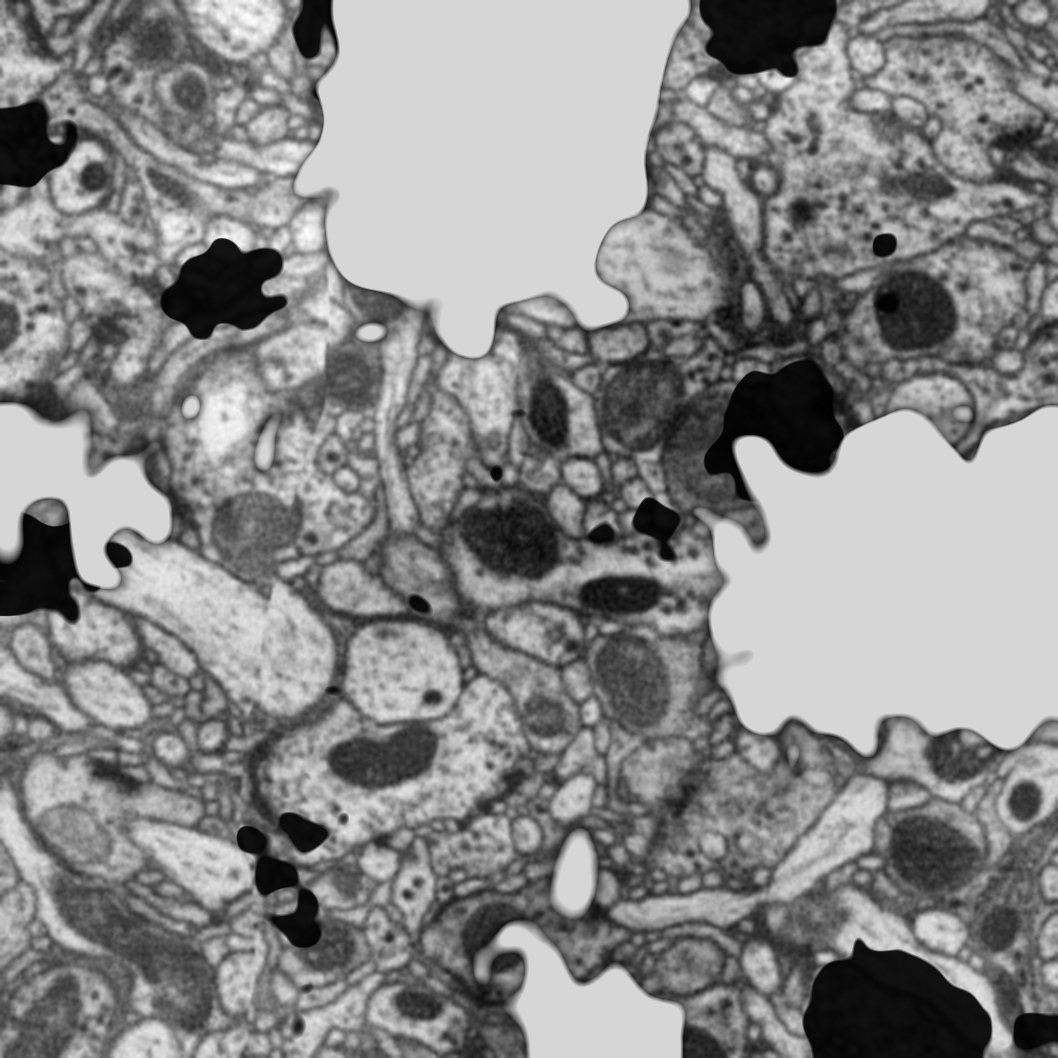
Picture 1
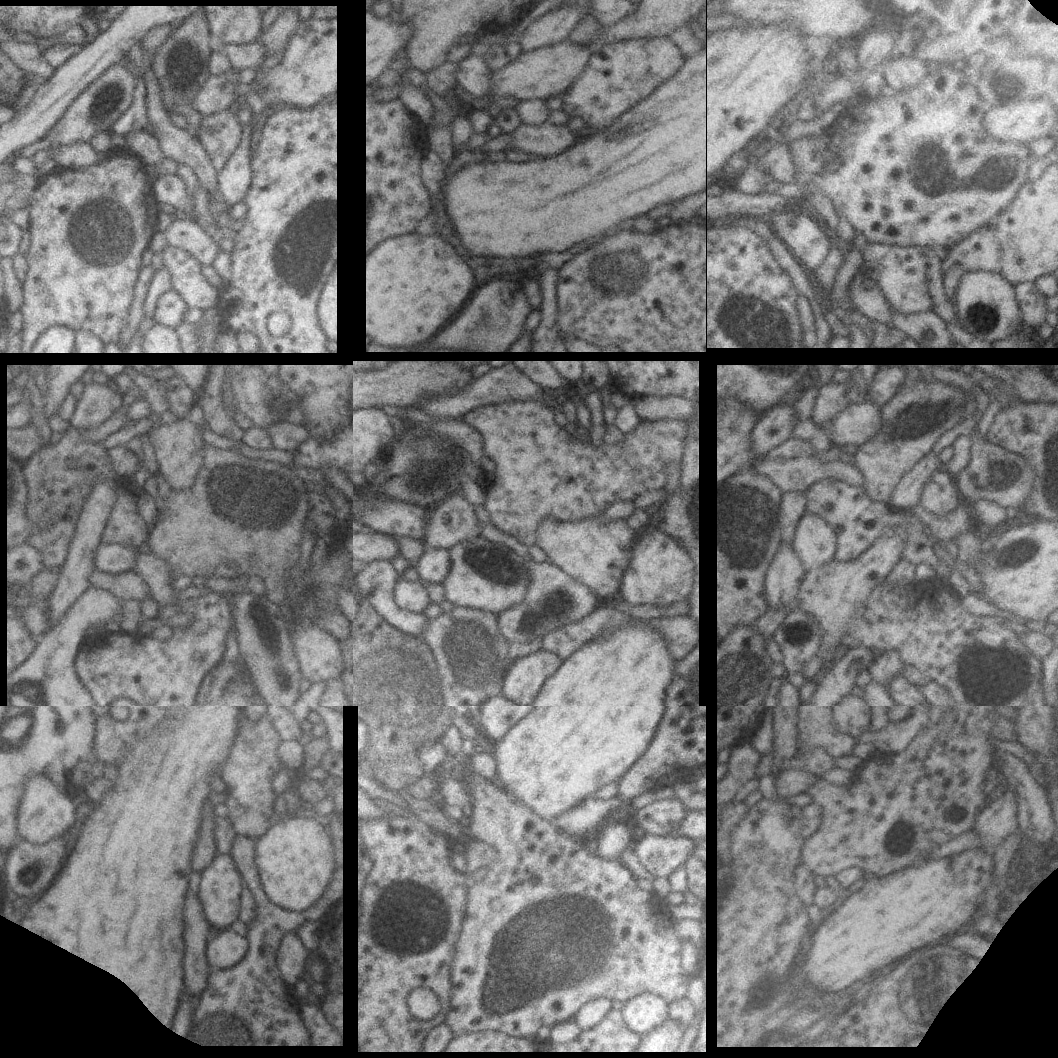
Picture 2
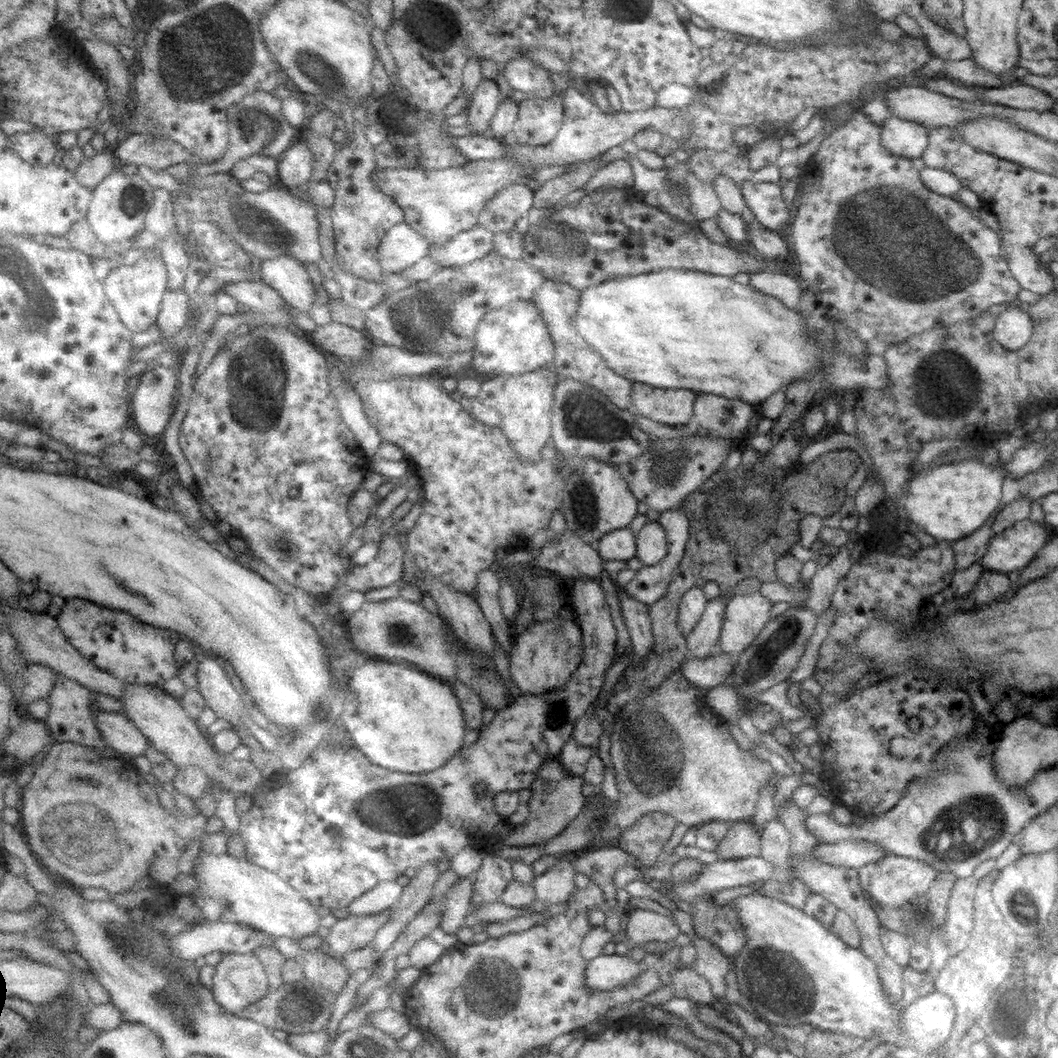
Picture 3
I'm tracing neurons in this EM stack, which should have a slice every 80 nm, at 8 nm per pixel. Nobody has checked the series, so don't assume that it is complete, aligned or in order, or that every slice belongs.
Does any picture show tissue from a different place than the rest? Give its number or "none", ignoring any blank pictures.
none

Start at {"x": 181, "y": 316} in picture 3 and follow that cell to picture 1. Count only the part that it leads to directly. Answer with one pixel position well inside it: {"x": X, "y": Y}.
{"x": 181, "y": 206}

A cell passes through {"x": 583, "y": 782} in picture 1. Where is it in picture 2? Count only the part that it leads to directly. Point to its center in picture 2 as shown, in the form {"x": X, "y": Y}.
{"x": 160, "y": 348}

